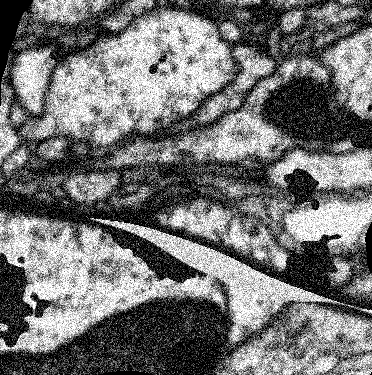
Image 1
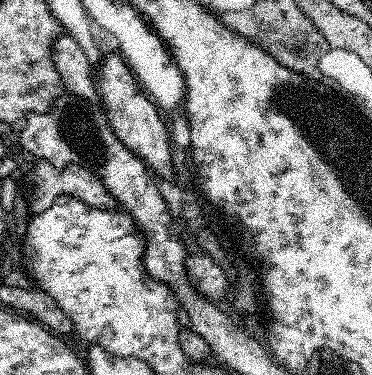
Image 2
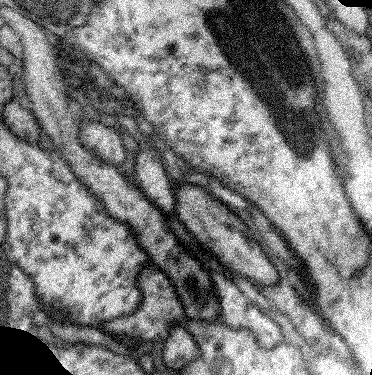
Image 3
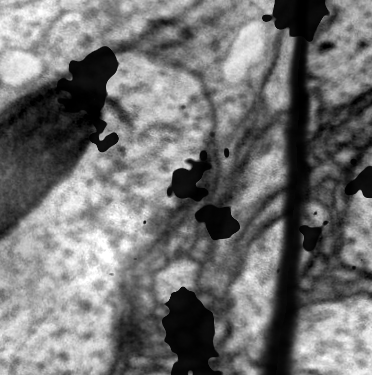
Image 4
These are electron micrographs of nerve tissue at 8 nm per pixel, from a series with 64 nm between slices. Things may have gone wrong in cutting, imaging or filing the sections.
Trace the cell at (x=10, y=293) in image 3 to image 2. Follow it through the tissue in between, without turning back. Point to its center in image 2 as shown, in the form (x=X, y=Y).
(x=43, y=307)

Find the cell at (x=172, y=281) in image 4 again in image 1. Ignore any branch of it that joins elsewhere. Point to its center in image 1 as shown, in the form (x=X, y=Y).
(x=86, y=187)

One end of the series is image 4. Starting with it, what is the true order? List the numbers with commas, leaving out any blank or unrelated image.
4, 1, 2, 3

